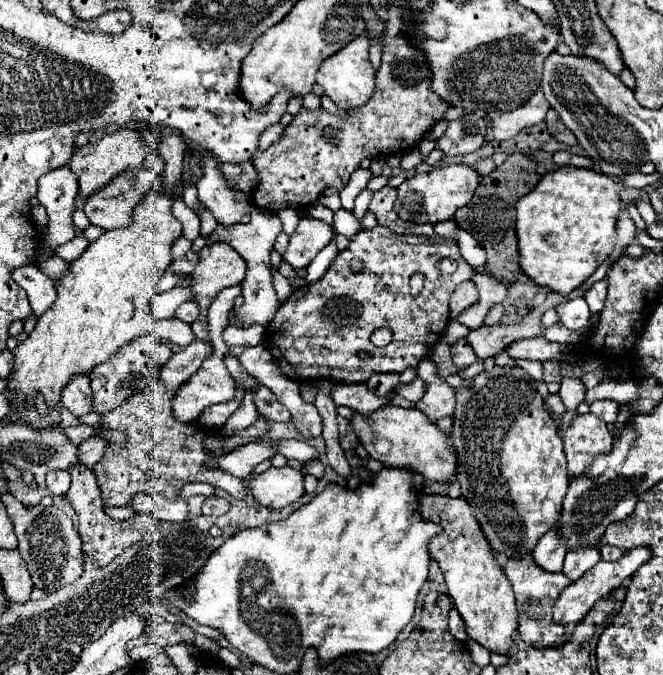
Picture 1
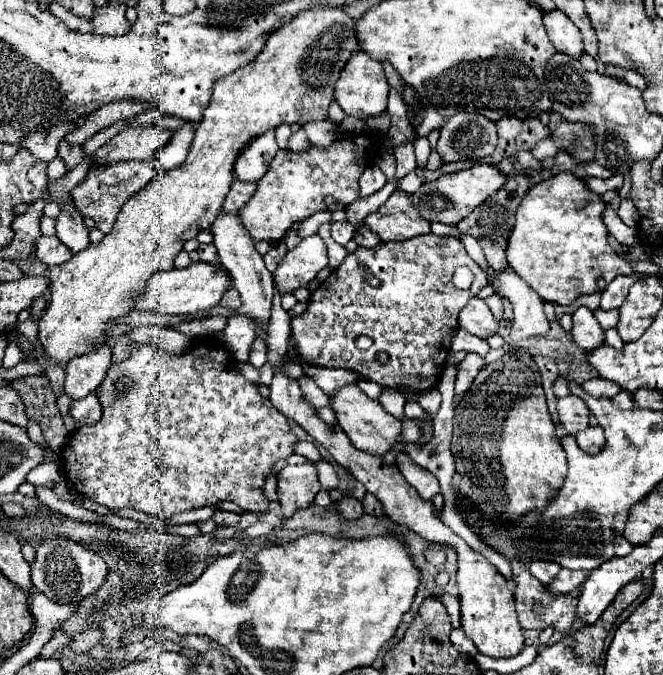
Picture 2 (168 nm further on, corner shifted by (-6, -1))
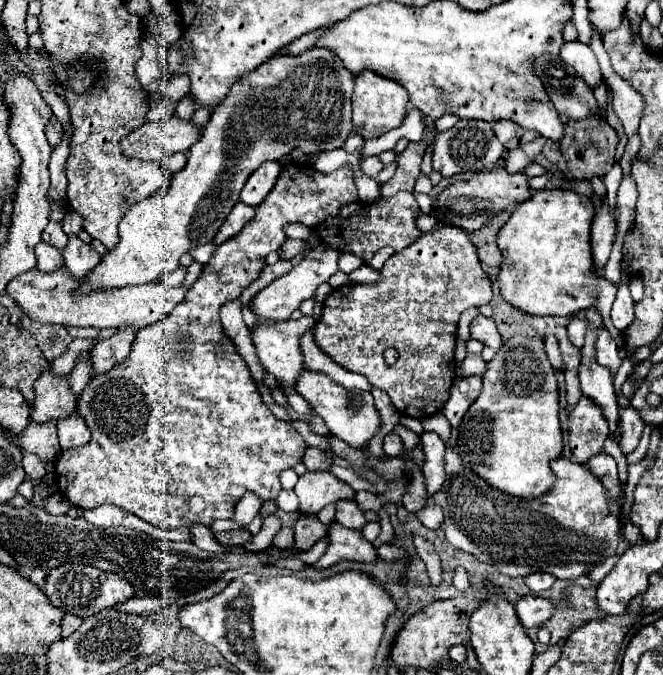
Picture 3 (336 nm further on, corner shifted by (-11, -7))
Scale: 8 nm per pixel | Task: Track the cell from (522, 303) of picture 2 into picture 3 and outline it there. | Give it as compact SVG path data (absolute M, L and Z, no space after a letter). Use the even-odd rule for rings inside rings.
M546 336L546 338L544 338L544 348L546 348L548 360L552 362L552 366L564 370L564 364L562 364L562 360L560 360L560 350L558 350L558 344L556 344L556 338L554 338L554 336Z

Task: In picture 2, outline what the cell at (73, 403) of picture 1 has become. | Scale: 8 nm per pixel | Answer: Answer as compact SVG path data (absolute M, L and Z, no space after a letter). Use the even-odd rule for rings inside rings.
M101 344L95 350L67 362L65 392L73 400L79 400L79 398L87 396L89 392L93 392L99 386L99 382L103 380L107 368L113 364L111 356L113 356L111 346Z

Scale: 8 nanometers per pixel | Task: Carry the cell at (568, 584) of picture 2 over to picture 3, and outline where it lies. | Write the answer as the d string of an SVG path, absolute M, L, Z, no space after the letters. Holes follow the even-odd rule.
M534 594L520 596L520 600L516 602L516 614L524 628L538 628L540 624L548 622L552 618L554 610L556 610L554 600L534 596Z

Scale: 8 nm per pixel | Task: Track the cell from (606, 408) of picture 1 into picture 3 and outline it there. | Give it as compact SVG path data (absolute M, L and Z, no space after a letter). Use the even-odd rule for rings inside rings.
M632 404L620 410L620 418L622 418L622 438L618 444L624 454L630 454L638 446L638 440L644 430L644 420L640 418L640 412Z

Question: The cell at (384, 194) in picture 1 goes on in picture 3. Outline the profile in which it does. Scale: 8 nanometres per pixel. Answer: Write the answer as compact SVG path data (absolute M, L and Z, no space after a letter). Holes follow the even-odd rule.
M398 192L390 198L380 198L372 204L348 204L340 210L336 218L328 218L324 224L320 224L316 230L322 236L322 242L340 250L340 252L354 252L358 254L364 262L368 262L374 252L380 248L394 248L394 250L404 250L412 242L416 242L422 232L416 224L420 216L420 208L410 192Z

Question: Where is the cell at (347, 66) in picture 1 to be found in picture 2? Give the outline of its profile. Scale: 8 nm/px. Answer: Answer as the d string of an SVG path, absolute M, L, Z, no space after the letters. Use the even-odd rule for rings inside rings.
M357 50L343 68L343 74L339 76L339 82L335 86L335 100L345 110L347 116L367 120L387 110L387 96L389 96L389 84L381 62L375 62L373 58L367 58L367 54L359 54Z

